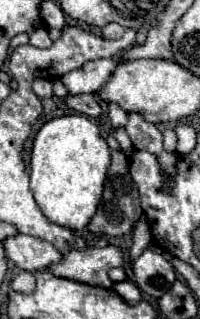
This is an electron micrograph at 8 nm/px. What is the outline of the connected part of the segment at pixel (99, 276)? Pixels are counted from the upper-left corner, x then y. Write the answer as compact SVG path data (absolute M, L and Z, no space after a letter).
M120 246L106 248L86 248L86 250L70 250L64 256L60 266L50 266L50 272L60 278L68 278L74 282L84 282L92 286L112 288L114 282L108 278L110 268L118 268L124 264L124 252Z

